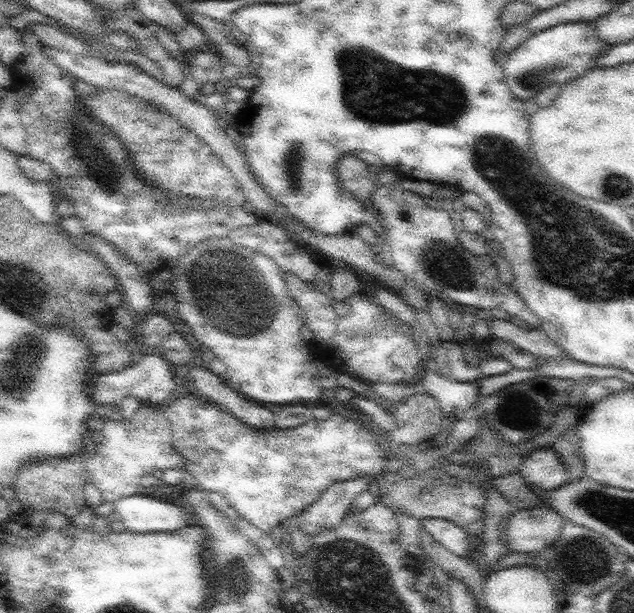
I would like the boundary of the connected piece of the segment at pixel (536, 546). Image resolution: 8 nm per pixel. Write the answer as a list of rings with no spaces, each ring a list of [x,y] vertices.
[[[544,498],[542,504],[531,510],[520,509],[515,511],[506,526],[507,546],[516,552],[542,552],[544,548],[549,548],[556,539],[560,537],[564,527],[564,518],[554,509]]]

